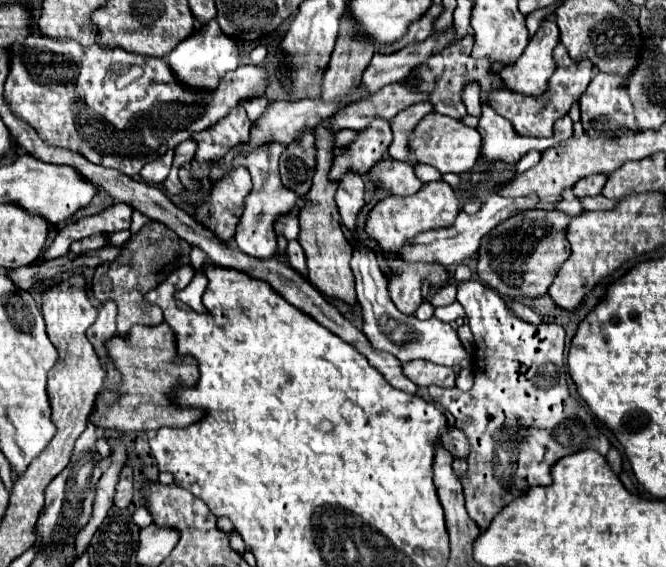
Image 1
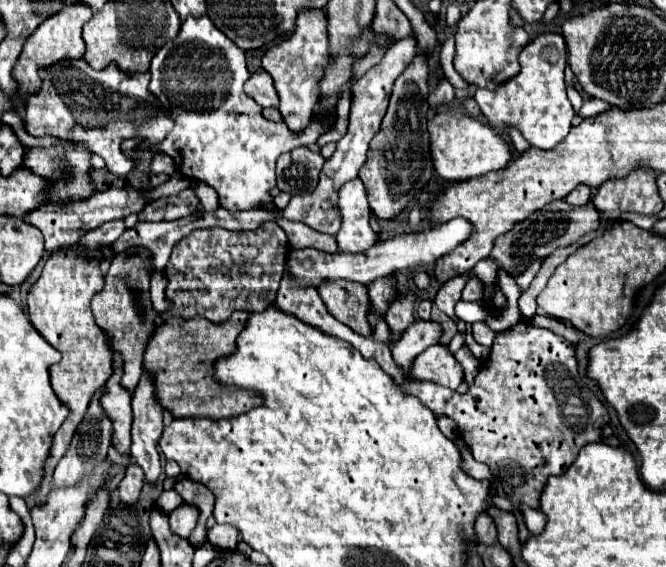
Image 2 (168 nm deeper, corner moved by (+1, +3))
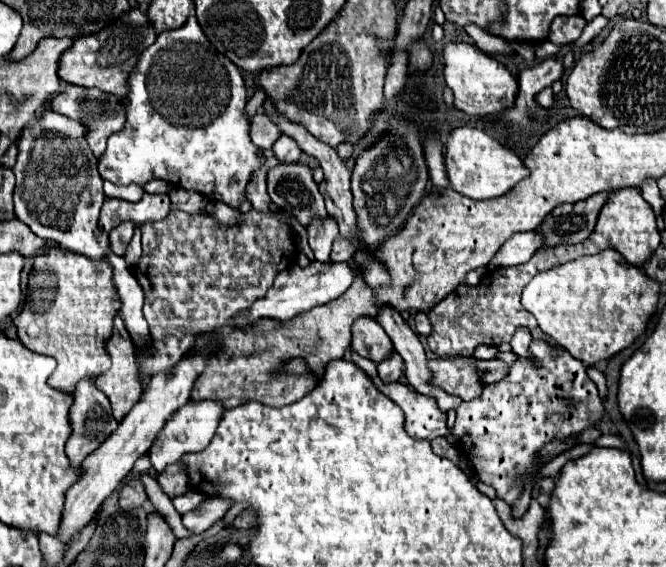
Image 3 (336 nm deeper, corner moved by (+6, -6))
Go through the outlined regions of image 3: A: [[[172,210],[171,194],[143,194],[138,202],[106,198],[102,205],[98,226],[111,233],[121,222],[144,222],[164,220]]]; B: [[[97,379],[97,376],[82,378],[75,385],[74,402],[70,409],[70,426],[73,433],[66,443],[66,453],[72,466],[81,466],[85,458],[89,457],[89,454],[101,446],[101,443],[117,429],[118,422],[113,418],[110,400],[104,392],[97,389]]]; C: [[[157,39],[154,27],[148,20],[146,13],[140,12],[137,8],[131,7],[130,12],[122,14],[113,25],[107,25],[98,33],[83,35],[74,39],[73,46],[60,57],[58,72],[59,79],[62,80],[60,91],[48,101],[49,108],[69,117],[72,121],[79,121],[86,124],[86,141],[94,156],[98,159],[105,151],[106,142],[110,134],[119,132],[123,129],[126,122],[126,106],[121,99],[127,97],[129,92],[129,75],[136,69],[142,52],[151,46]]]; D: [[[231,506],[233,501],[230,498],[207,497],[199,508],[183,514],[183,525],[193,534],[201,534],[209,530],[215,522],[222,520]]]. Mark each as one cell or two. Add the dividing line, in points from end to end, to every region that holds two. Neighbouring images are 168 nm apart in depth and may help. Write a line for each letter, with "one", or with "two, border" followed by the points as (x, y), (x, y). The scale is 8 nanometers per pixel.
A: one
B: one
C: two, border (62, 83), (66, 82), (83, 87), (99, 87), (106, 93), (116, 95), (120, 99)
D: one

